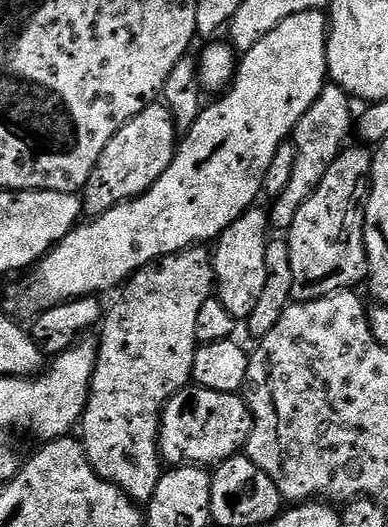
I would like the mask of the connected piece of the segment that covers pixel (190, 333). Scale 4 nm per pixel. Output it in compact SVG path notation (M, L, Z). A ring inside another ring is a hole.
M195 245L140 268L121 288L122 300L111 311L109 308L105 312L100 324L102 339L97 340L98 360L80 420L80 442L96 474L109 483L115 483L139 505L149 504L164 474L164 460L158 449L162 411L168 400L191 382L194 355L200 346L196 337L196 320L200 318L204 301L208 301L216 291L214 260L211 252L206 250L205 246Z

